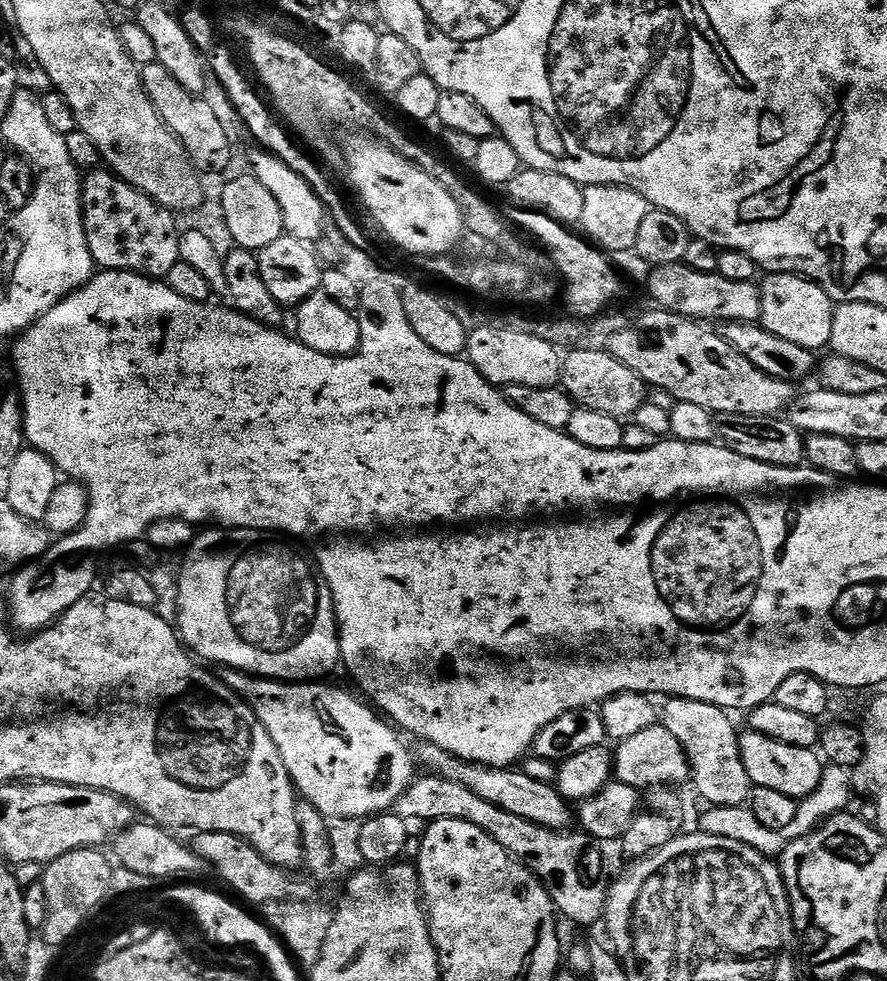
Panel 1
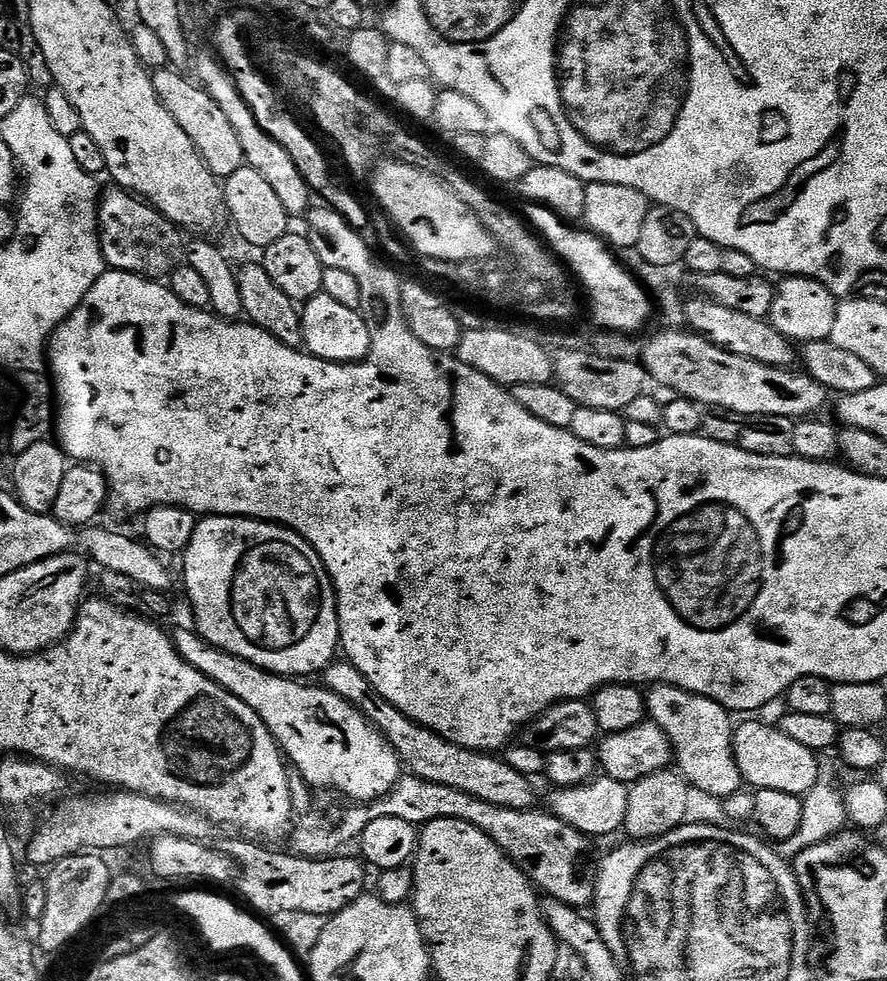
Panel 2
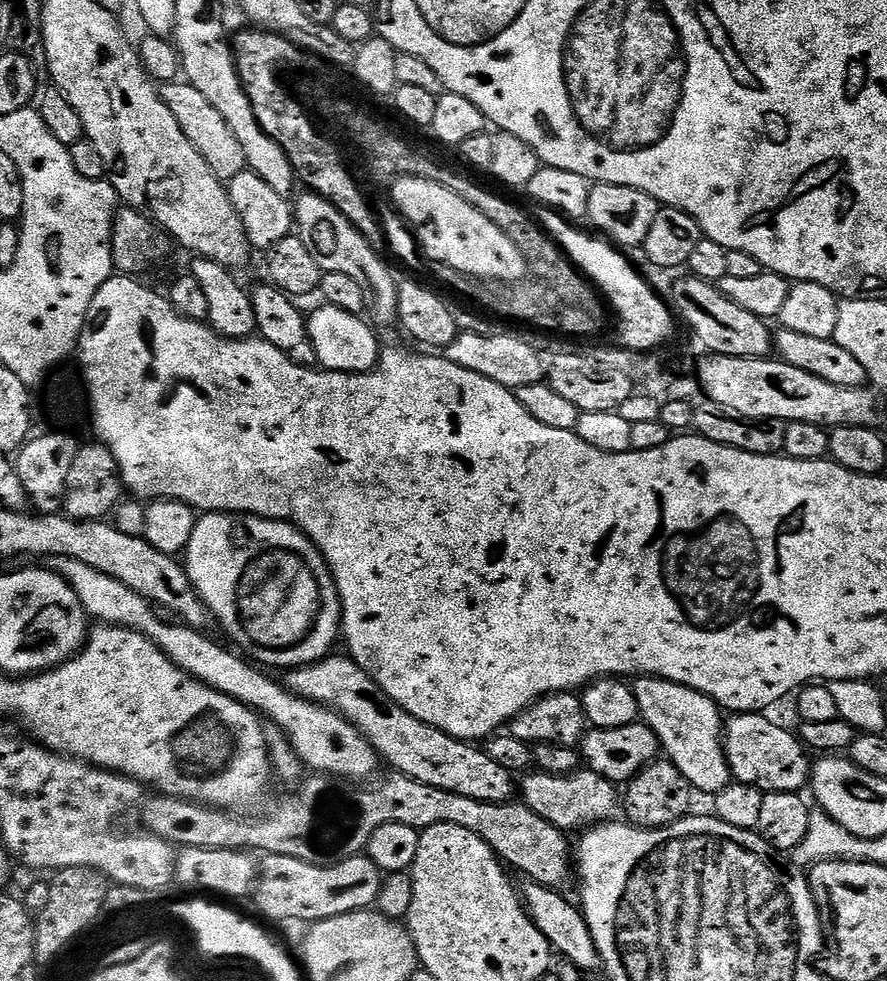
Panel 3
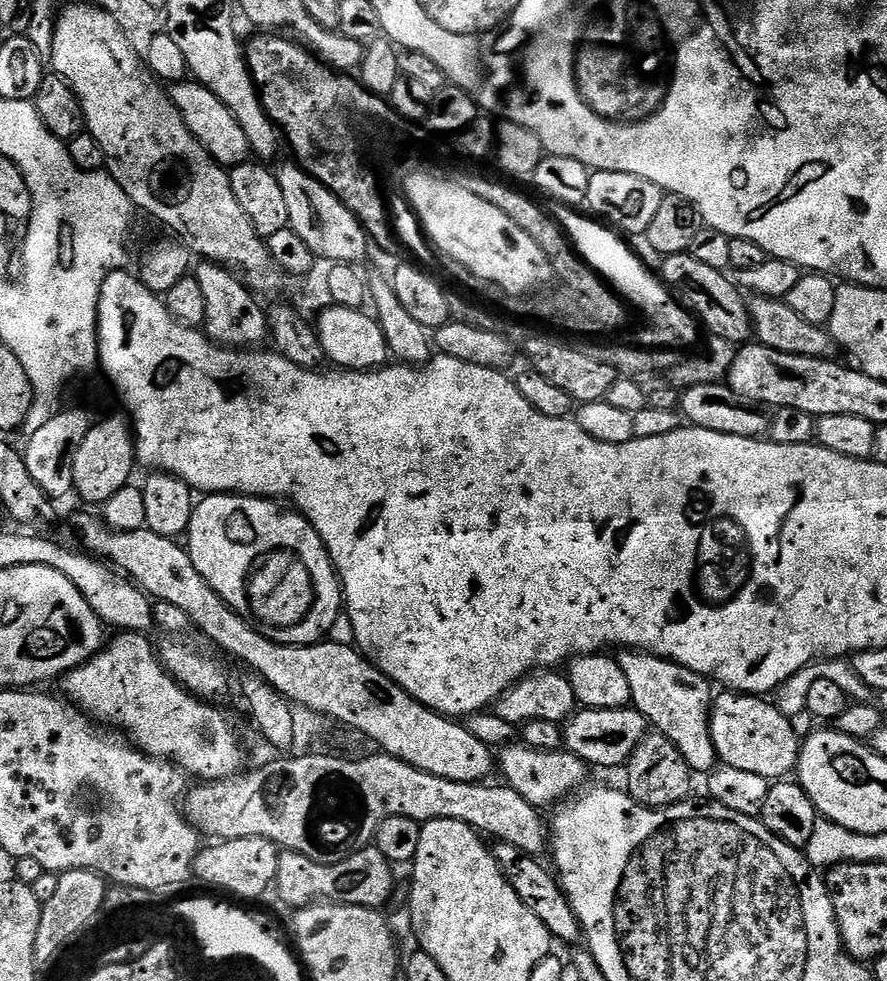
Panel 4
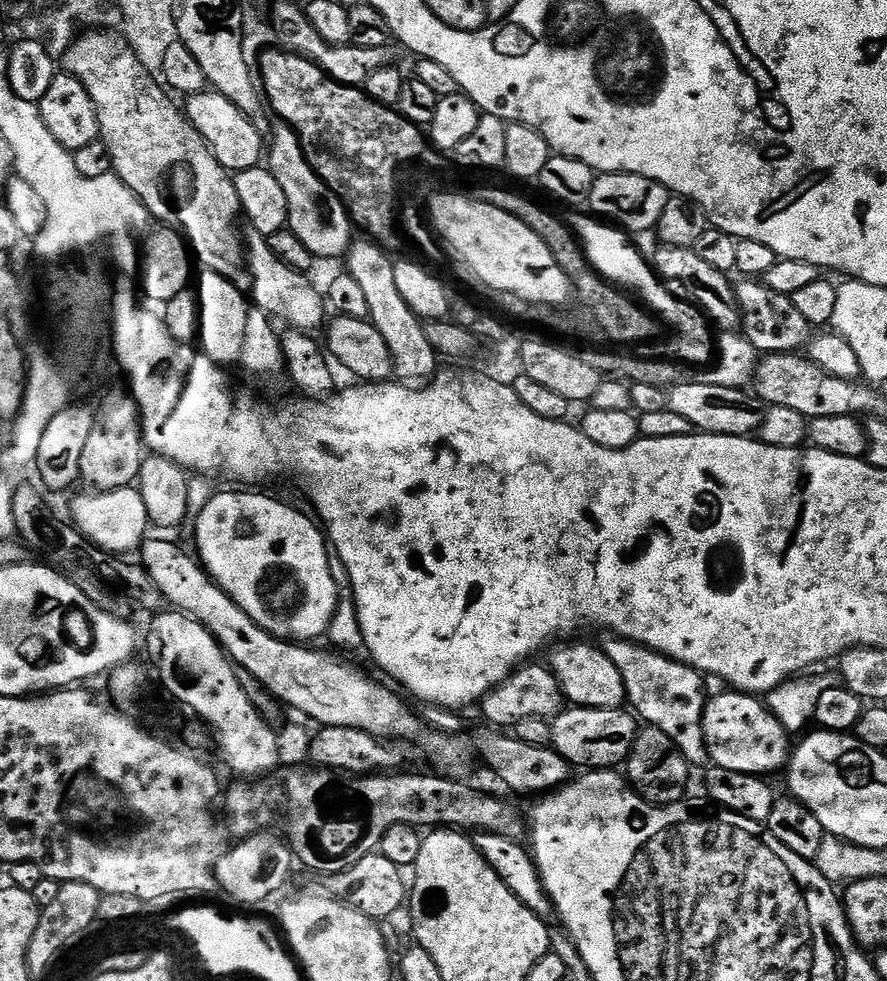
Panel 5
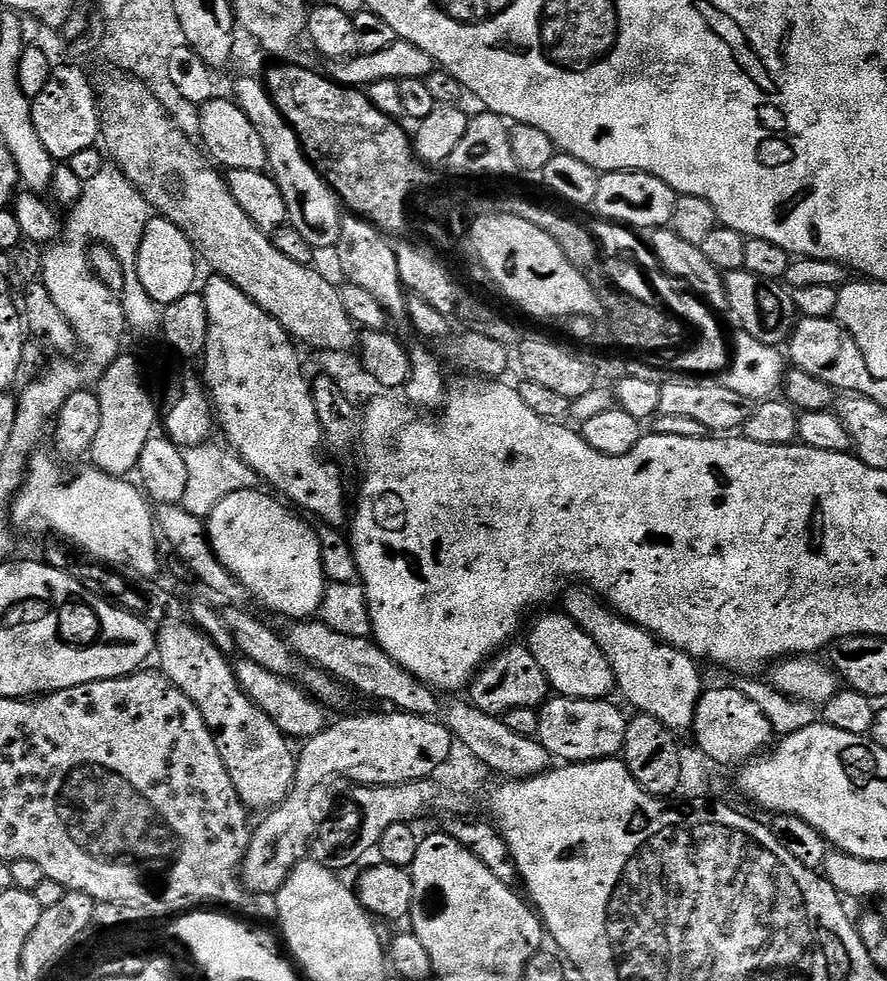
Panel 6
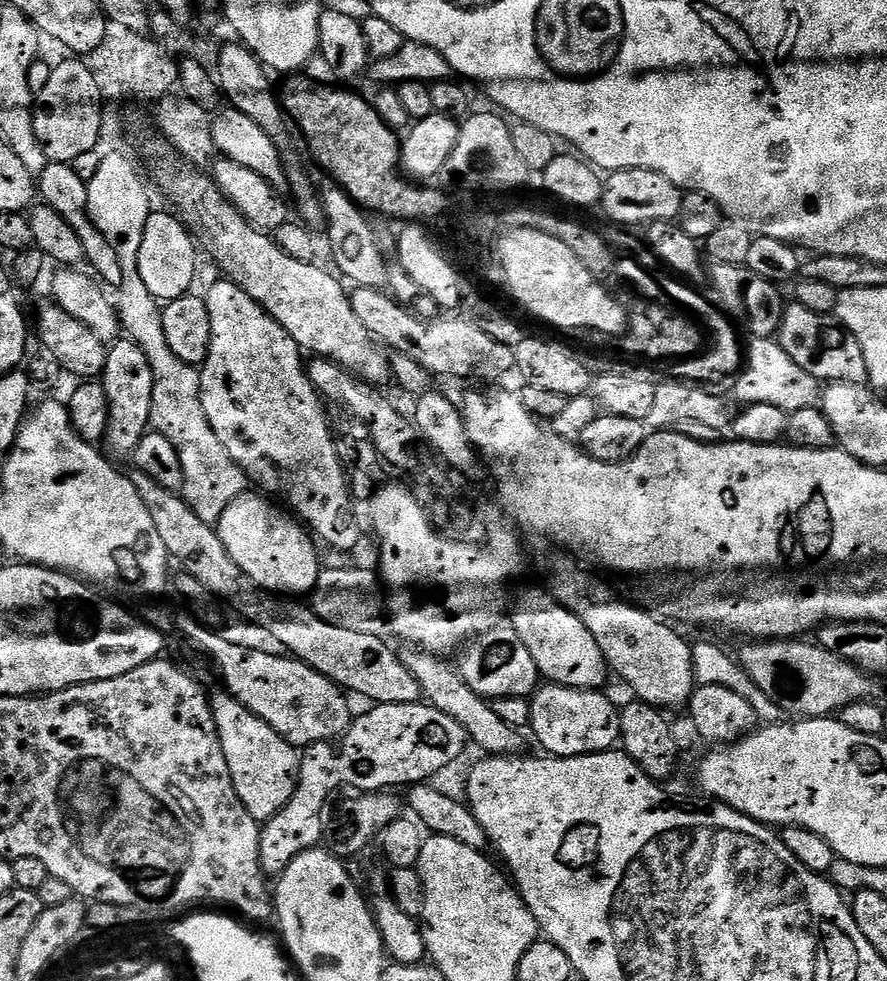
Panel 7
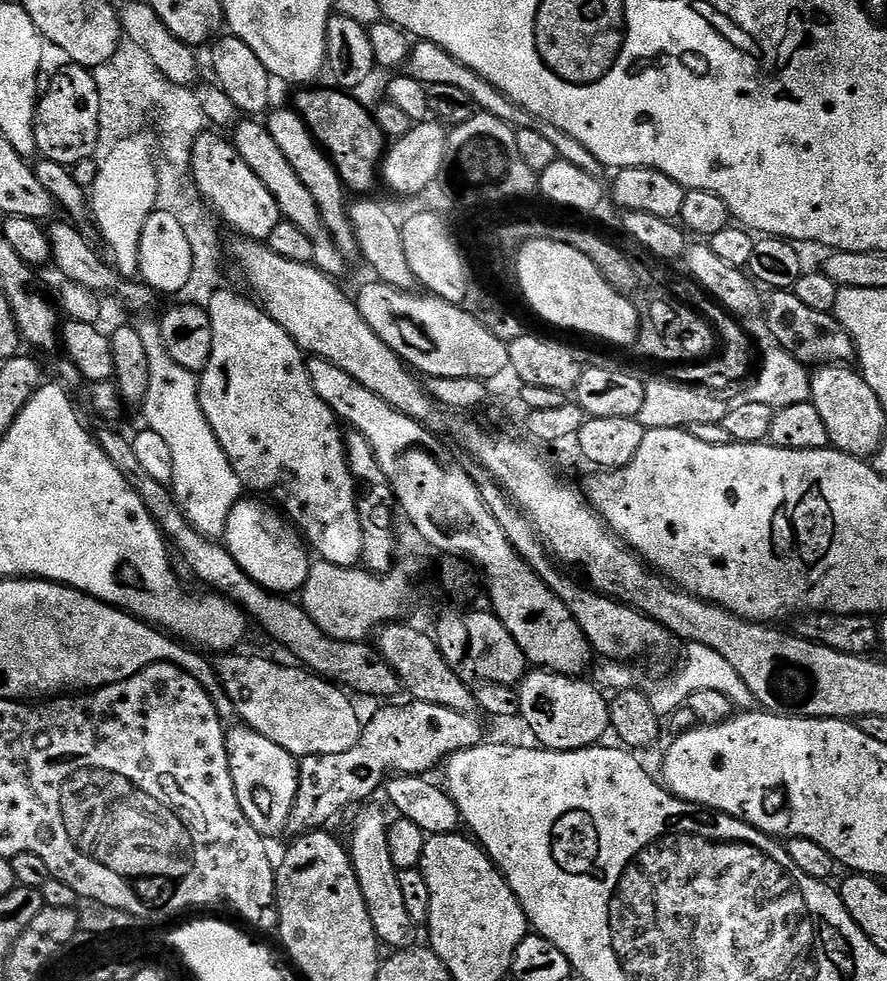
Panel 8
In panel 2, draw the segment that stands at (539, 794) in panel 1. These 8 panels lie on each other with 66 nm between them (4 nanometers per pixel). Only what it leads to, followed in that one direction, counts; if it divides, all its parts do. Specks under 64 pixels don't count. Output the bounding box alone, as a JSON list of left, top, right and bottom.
[322,662,533,810]

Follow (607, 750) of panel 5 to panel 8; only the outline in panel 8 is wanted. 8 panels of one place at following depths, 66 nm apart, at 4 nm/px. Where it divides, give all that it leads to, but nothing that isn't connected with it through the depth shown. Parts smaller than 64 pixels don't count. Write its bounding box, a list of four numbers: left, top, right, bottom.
[518,668,612,752]

